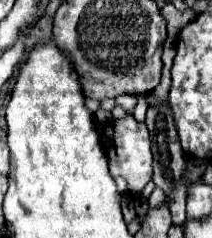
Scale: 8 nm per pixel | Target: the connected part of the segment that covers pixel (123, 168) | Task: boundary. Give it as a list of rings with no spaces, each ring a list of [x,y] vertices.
[[[128,115],[126,119],[114,121],[114,131],[110,129],[108,135],[112,135],[110,143],[114,145],[114,153],[106,153],[110,173],[126,179],[130,195],[140,195],[142,189],[152,181],[152,151],[150,151],[152,143],[150,143],[150,135],[148,135],[146,125],[138,123],[132,115]]]

